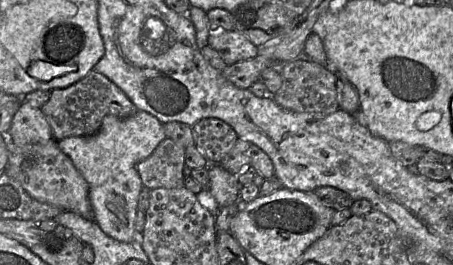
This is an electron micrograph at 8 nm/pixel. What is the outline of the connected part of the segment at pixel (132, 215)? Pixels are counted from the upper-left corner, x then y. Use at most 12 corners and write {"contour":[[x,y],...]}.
{"contour":[[147,112],[57,141],[87,182],[93,220],[137,241],[136,167],[165,138]]}

